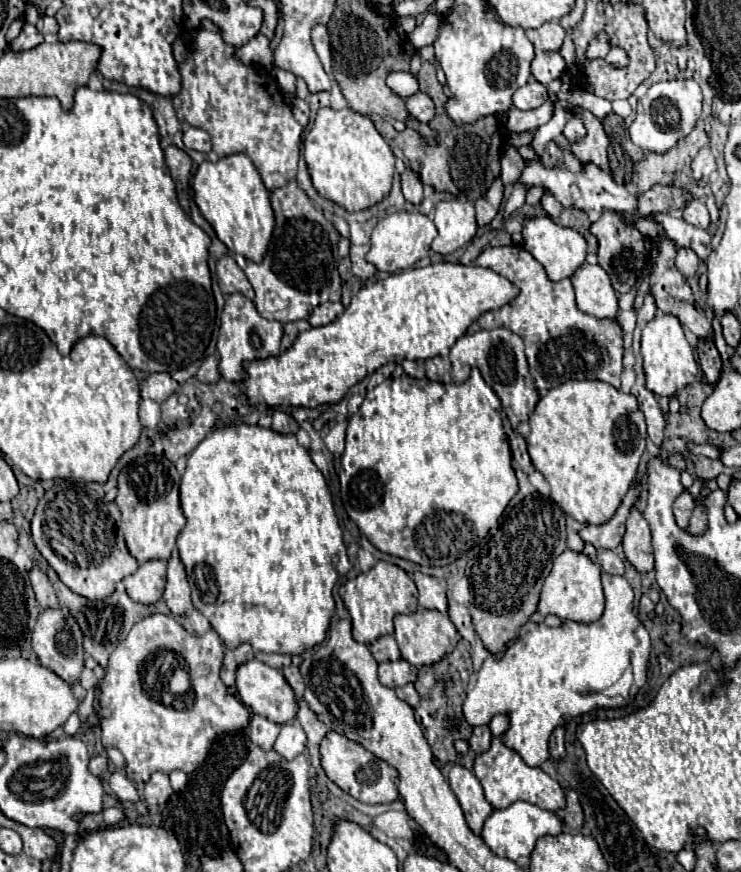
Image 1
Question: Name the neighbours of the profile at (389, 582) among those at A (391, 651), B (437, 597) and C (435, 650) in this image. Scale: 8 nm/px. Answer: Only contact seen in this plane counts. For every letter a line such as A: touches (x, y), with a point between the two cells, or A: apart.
A: touches (380, 638)
B: touches (416, 589)
C: touches (401, 613)

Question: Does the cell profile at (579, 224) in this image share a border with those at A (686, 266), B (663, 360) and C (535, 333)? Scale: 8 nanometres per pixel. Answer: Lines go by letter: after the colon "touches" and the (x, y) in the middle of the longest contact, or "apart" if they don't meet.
A: apart
B: apart
C: apart

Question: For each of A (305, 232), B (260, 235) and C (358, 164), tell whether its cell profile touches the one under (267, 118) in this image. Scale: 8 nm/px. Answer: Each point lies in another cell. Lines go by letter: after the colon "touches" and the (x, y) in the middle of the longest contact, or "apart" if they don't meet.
A: touches (283, 185)
B: touches (252, 163)
C: touches (301, 143)

